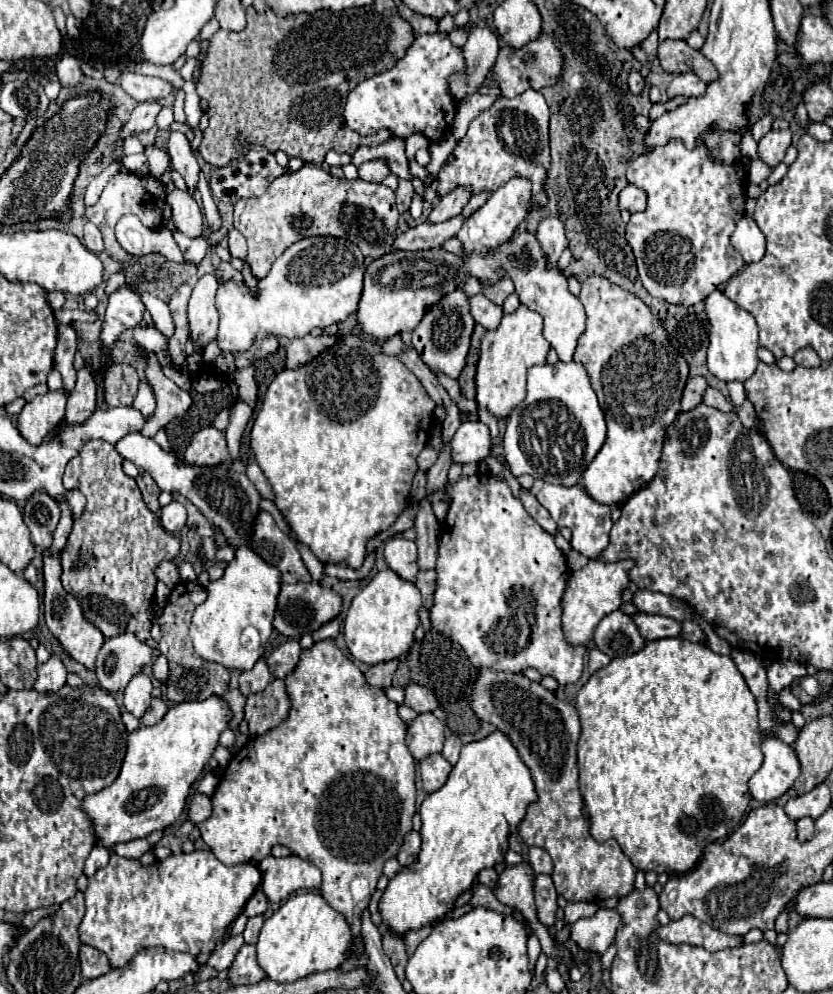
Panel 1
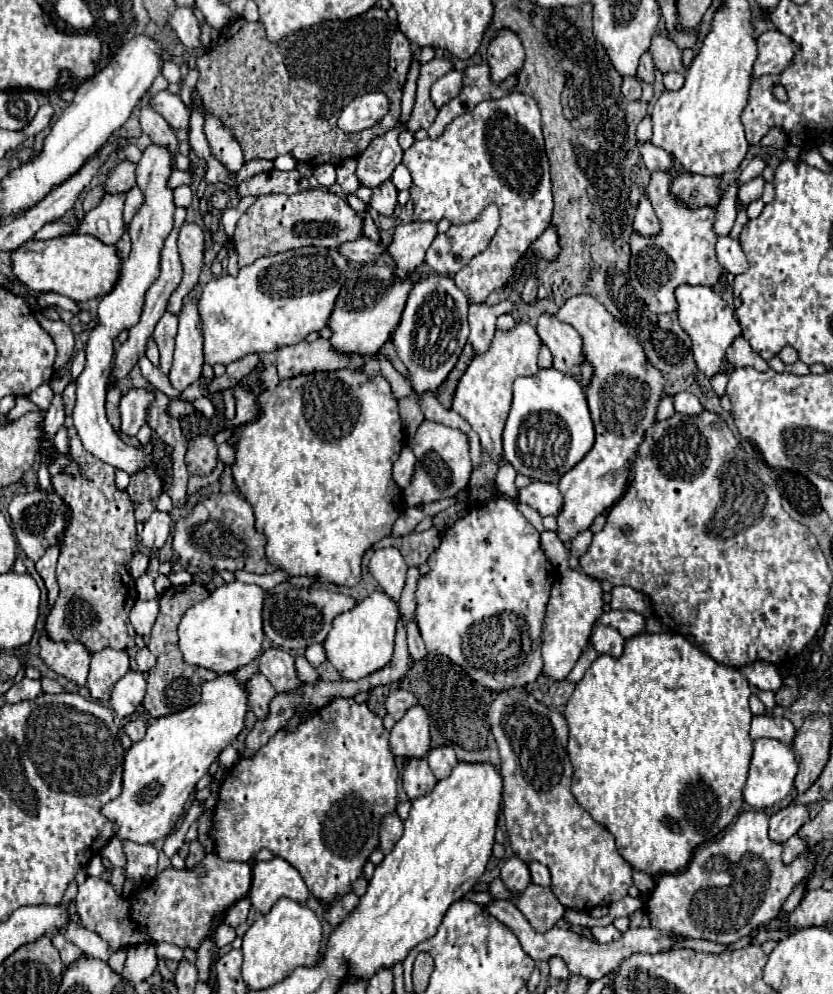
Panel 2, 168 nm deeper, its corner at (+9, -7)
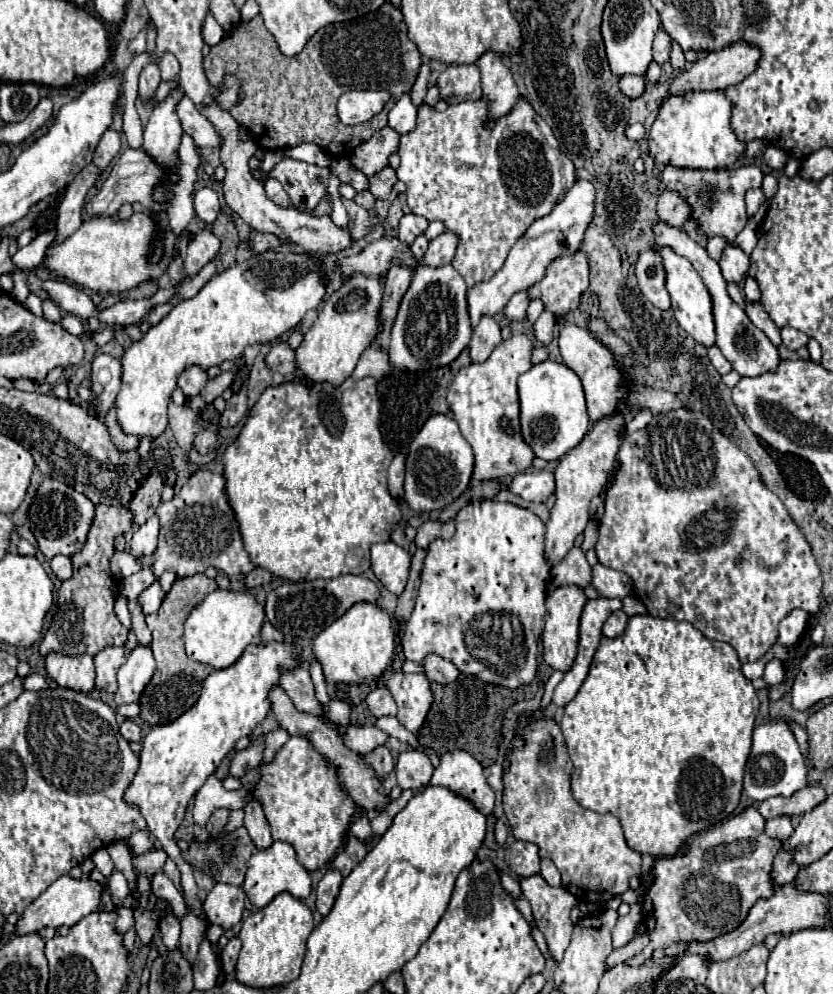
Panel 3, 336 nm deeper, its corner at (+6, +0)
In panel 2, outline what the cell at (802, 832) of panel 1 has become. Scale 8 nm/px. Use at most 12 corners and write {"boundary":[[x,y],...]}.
{"boundary":[[800,835],[784,843],[784,861],[792,861],[806,849]]}

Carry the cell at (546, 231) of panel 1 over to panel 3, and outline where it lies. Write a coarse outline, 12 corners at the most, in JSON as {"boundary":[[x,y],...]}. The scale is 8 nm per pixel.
{"boundary":[[517,292],[505,306],[505,318],[519,322],[525,318],[529,298]]}

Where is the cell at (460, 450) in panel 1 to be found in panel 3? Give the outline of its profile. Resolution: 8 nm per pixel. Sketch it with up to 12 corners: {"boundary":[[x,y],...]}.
{"boundary":[[433,414],[405,460],[405,502],[443,510],[471,482],[473,450]]}

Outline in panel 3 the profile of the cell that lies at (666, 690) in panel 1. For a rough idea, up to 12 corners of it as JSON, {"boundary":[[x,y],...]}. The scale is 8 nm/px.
{"boundary":[[673,616],[601,638],[573,798],[663,858],[737,808],[759,710]]}

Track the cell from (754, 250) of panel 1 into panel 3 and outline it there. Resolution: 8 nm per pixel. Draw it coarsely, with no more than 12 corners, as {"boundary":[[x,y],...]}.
{"boundary":[[725,246],[719,260],[727,282],[747,276],[749,256],[737,246]]}

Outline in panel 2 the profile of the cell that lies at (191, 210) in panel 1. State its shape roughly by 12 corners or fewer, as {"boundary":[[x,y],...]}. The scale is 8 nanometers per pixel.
{"boundary":[[184,223],[178,251],[184,265],[182,283],[172,293],[166,311],[180,313],[202,269],[204,231]]}

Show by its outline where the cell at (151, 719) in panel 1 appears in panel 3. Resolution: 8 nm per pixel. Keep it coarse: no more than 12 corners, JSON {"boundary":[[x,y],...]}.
{"boundary":[[135,722],[121,724],[121,736],[127,742],[139,742],[141,730]]}

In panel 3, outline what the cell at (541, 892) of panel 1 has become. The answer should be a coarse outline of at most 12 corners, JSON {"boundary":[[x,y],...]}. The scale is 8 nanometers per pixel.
{"boundary":[[539,874],[521,880],[553,960],[571,940],[577,900]]}

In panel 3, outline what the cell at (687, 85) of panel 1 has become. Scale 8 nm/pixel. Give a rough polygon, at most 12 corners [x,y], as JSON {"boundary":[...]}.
{"boundary":[[671,42],[671,64],[685,68],[685,56],[677,42]]}

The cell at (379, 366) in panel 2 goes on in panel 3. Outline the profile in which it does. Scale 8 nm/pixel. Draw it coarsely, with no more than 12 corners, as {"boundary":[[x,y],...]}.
{"boundary":[[369,346],[351,378],[379,380],[391,372],[387,352]]}

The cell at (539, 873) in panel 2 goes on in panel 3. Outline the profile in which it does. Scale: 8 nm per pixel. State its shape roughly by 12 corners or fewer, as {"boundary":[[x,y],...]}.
{"boundary":[[547,858],[541,860],[541,876],[551,886],[561,886],[557,866]]}

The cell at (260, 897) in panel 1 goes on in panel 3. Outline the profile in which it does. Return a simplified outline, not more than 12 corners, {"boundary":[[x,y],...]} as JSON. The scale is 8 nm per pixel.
{"boundary":[[217,882],[203,910],[227,930],[241,922],[243,888]]}

